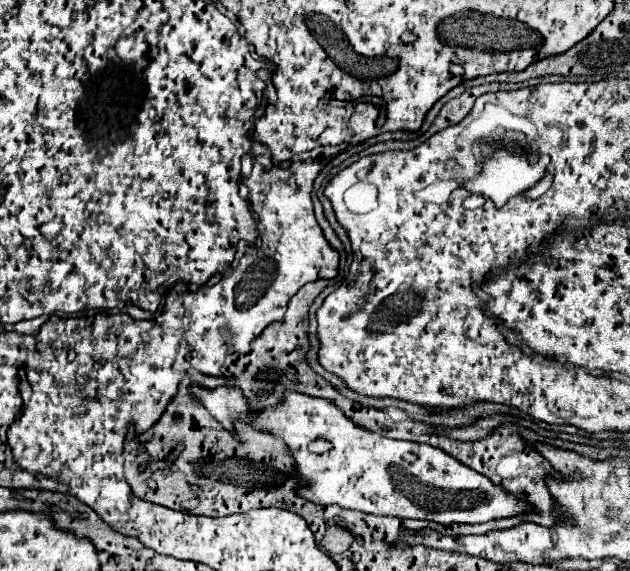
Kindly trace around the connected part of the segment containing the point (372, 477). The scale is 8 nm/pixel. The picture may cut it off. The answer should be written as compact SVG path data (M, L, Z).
M192 386L192 396L198 398L198 400L204 404L204 408L206 408L226 430L230 430L230 432L232 432L232 422L234 422L238 416L246 414L246 416L250 416L250 422L254 424L254 428L258 428L258 430L268 430L268 432L272 432L274 436L282 438L282 440L288 444L288 448L290 448L290 452L292 452L292 456L294 456L294 460L296 460L296 470L298 470L298 474L300 474L304 480L310 482L306 488L302 488L302 496L306 496L306 500L310 500L310 502L316 502L316 504L338 504L338 506L342 506L342 508L360 510L360 512L368 512L368 514L376 514L376 516L398 516L398 518L430 520L430 522L446 524L446 526L448 526L448 524L458 524L458 522L460 522L460 524L462 524L462 522L464 522L464 524L478 524L478 522L490 522L490 520L496 520L496 518L510 518L510 516L518 516L518 514L526 514L526 512L536 512L536 508L534 508L532 504L528 504L526 500L520 500L520 498L508 494L502 486L492 484L486 476L474 472L472 468L464 466L462 462L458 462L456 458L448 456L446 452L442 452L442 450L438 450L438 448L434 448L434 446L428 446L428 444L416 444L416 442L406 442L406 440L392 440L392 438L384 438L384 436L380 436L380 434L374 434L374 432L370 432L370 430L358 428L356 424L352 424L352 422L340 412L338 406L334 406L334 404L330 404L330 402L326 402L326 400L318 400L318 398L312 398L312 396L306 396L306 394L298 394L298 392L288 392L288 394L284 396L284 400L282 400L282 406L274 406L274 408L268 408L266 412L254 412L254 414L250 414L250 410L246 408L246 400L242 400L242 392L238 392L238 388L204 390L204 388L200 388L200 386Z

